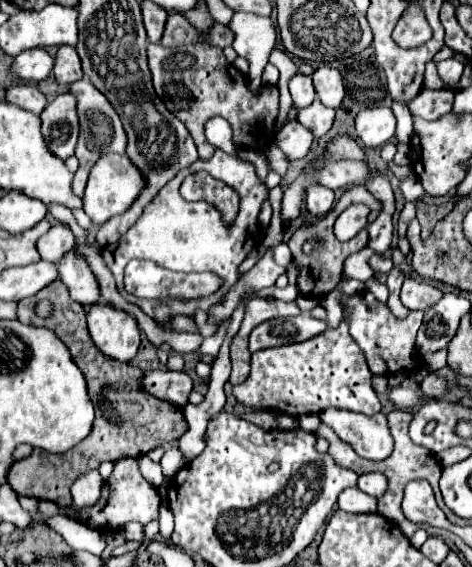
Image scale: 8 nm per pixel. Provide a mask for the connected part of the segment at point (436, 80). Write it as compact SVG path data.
M428 61L428 63L426 63L424 85L426 85L428 89L440 89L440 87L446 87L446 85L442 83L442 79L438 77L438 73L436 73L436 63L434 63L434 61Z

